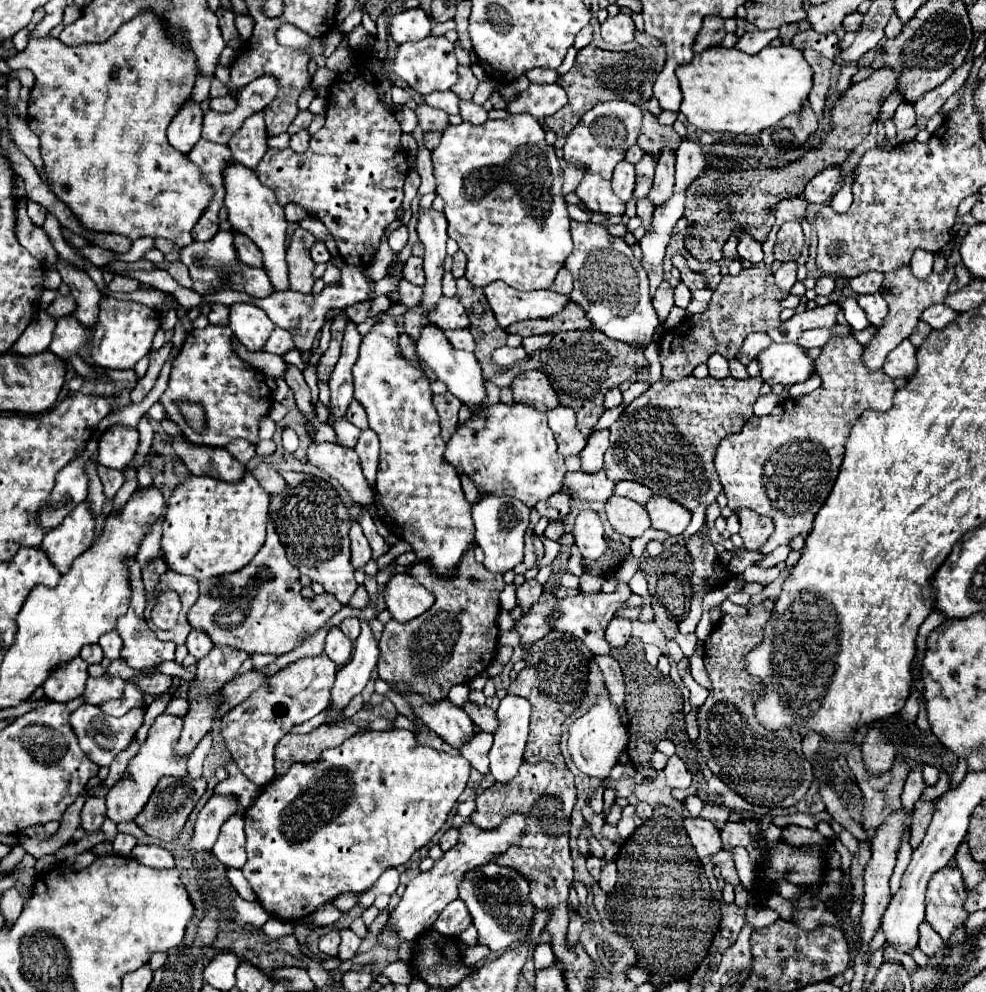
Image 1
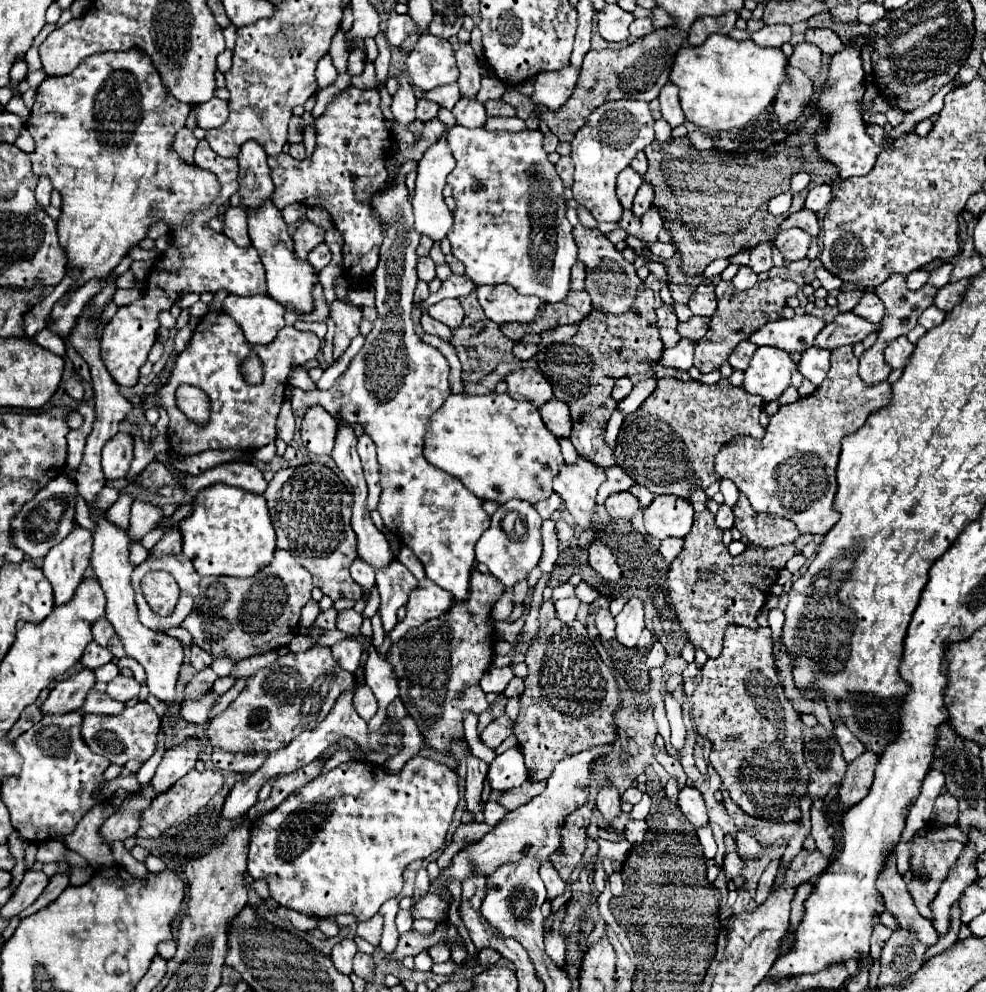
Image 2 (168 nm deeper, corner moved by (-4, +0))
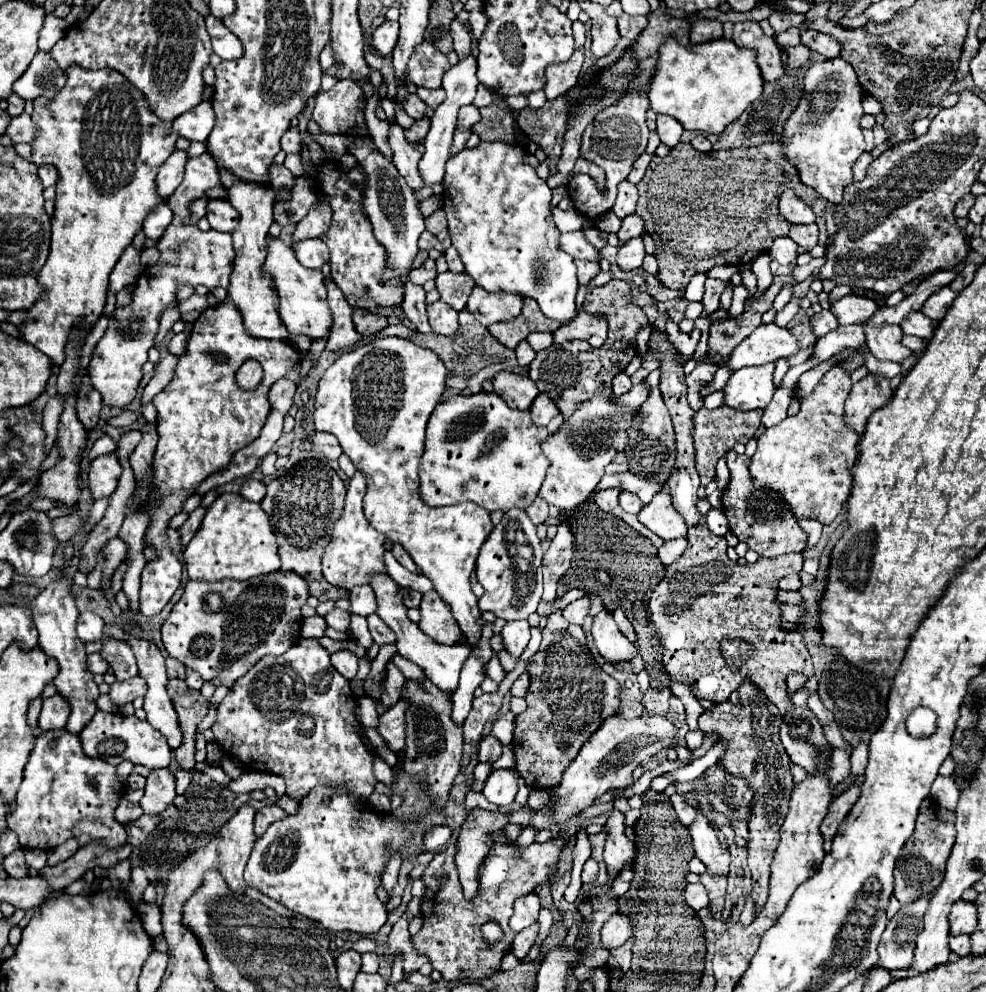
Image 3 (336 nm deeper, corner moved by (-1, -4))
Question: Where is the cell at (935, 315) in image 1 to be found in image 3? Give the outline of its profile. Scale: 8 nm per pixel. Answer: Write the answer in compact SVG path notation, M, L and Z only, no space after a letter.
M917 311L917 313L909 315L909 317L901 323L901 329L903 329L905 335L917 335L917 337L929 339L929 337L933 335L933 331L935 331L935 323L933 323L929 317L925 317L923 313Z

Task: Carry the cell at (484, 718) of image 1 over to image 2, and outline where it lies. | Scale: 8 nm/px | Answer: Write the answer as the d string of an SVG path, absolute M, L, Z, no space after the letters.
M502 715L502 717L494 719L494 721L482 731L480 739L482 739L482 743L484 743L486 747L496 749L508 735L514 733L512 729L514 729L514 723L508 719L508 715Z

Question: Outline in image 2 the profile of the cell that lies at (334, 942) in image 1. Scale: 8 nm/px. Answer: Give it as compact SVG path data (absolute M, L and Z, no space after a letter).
M344 939L344 941L340 941L334 949L332 949L332 961L334 961L334 965L336 965L336 969L340 971L340 973L344 973L344 975L350 975L352 973L352 959L354 959L354 955L356 955L356 943L354 943L354 939Z

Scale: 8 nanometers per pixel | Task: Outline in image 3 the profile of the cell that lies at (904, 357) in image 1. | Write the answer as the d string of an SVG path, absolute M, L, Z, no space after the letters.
M893 325L893 327L885 327L885 329L869 329L867 335L867 345L871 349L871 353L879 359L879 361L895 361L895 363L903 363L907 357L913 355L913 351L909 351L901 339L903 339L903 329Z

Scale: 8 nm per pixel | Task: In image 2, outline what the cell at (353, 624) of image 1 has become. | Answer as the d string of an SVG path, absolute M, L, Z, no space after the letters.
M344 609L336 617L336 627L348 635L358 635L362 625L362 615L356 613L354 609Z

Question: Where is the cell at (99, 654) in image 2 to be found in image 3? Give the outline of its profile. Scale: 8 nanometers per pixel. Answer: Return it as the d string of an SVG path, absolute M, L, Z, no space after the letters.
M91 653L91 655L87 657L87 667L89 667L89 671L91 671L91 673L101 673L101 675L109 671L107 661L105 661L99 653Z

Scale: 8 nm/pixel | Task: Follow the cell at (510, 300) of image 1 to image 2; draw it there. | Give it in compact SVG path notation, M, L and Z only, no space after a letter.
M510 285L476 287L476 297L486 317L498 325L528 323L538 315L542 301L532 295L520 295Z

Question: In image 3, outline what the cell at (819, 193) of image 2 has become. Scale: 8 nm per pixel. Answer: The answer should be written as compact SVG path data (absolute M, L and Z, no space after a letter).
M785 191L781 195L781 213L791 223L815 223L813 209L807 203L803 203L801 199L797 199L793 195L793 191Z

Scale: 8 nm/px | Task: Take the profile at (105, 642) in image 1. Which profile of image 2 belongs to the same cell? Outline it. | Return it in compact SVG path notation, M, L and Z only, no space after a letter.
M102 617L102 621L92 623L92 637L94 637L94 641L98 645L106 647L112 635L114 635L114 629L112 629L112 625L110 625L110 621L106 617Z

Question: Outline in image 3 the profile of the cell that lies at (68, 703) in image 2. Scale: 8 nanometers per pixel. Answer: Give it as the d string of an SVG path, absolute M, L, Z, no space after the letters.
M57 693L57 695L43 701L43 709L41 709L41 715L39 715L39 727L43 731L65 727L69 713L71 713L71 709L69 709L67 699Z

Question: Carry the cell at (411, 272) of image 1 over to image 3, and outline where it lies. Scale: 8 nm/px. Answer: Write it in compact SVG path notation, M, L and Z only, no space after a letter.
M427 259L421 267L413 269L413 273L409 273L409 281L413 281L415 285L423 285L425 281L429 279L435 279L437 273L435 273L435 261L433 259Z

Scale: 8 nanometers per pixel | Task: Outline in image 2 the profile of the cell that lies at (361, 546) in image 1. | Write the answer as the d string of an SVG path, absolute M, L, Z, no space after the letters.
M354 559L354 563L350 565L350 575L362 587L364 595L368 595L374 589L374 585L376 585L376 581L374 581L374 569L368 563L360 561L360 559Z

